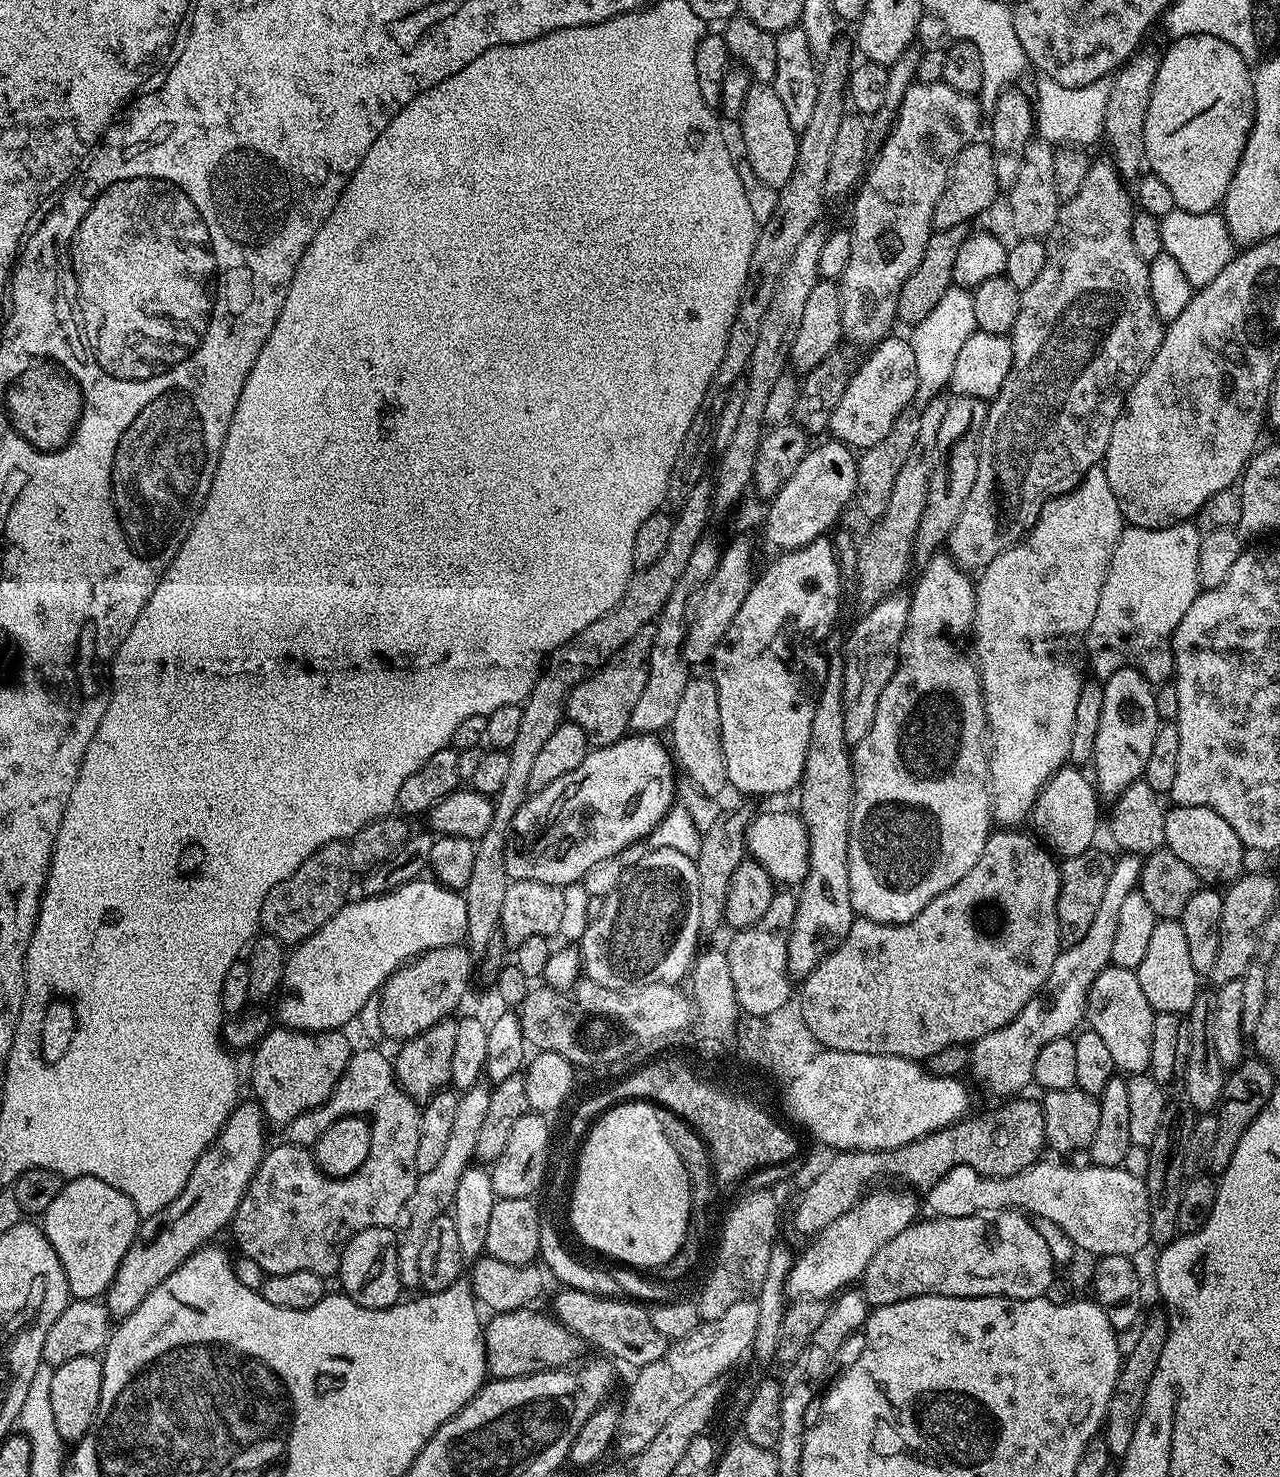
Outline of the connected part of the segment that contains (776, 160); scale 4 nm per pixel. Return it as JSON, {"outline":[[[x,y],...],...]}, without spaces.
{"outline":[[[752,83],[750,94],[746,94],[746,106],[738,118],[740,140],[744,143],[743,159],[750,162],[754,174],[766,182],[766,186],[780,189],[794,171],[794,162],[798,154],[796,145],[798,133],[790,126],[790,117],[782,106],[782,98],[773,90],[771,84]]]}

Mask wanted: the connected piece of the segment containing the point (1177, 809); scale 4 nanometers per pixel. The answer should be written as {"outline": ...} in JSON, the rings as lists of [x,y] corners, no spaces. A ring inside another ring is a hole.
{"outline":[[[1177,804],[1169,807],[1164,813],[1164,843],[1168,851],[1178,854],[1178,858],[1182,858],[1182,862],[1186,862],[1205,885],[1227,886],[1245,871],[1244,843],[1234,830],[1230,830],[1226,818],[1214,814],[1214,810],[1206,806]]]}

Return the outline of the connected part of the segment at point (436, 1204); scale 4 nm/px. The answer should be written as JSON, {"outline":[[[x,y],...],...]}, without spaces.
{"outline":[[[484,1082],[475,1084],[472,1088],[465,1088],[459,1093],[458,1110],[442,1159],[439,1160],[438,1166],[433,1166],[431,1170],[417,1175],[414,1194],[410,1194],[410,1198],[406,1198],[406,1206],[402,1206],[402,1214],[398,1214],[394,1231],[396,1249],[398,1250],[398,1278],[401,1289],[414,1288],[416,1290],[420,1288],[418,1257],[422,1255],[422,1246],[426,1242],[426,1230],[430,1230],[430,1222],[434,1222],[434,1218],[445,1215],[453,1207],[462,1174],[476,1160],[478,1133],[486,1114],[490,1111],[491,1093],[492,1088]]]}

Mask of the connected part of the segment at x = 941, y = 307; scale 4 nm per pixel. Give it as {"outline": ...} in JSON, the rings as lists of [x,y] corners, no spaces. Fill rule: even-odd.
{"outline":[[[948,288],[946,294],[911,329],[910,343],[914,350],[914,362],[920,387],[916,389],[916,400],[927,402],[937,395],[941,390],[948,388],[948,379],[954,370],[954,358],[958,358],[958,350],[962,350],[966,338],[977,332],[976,319],[974,318],[974,298],[972,292],[967,288]]]}

